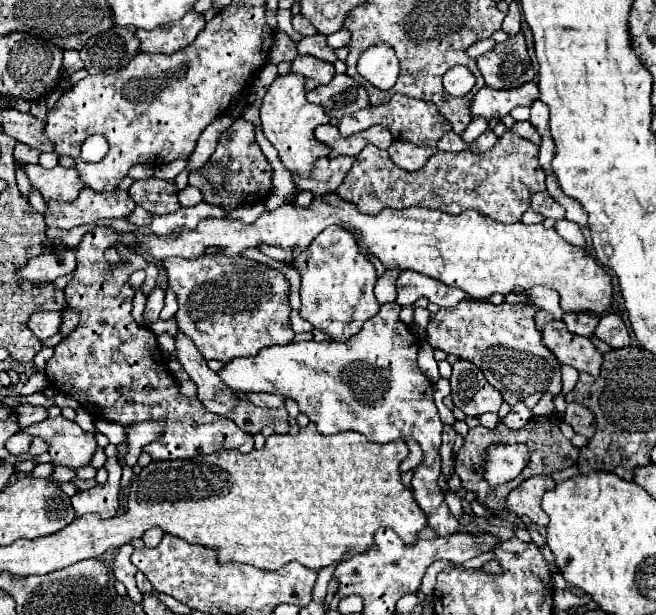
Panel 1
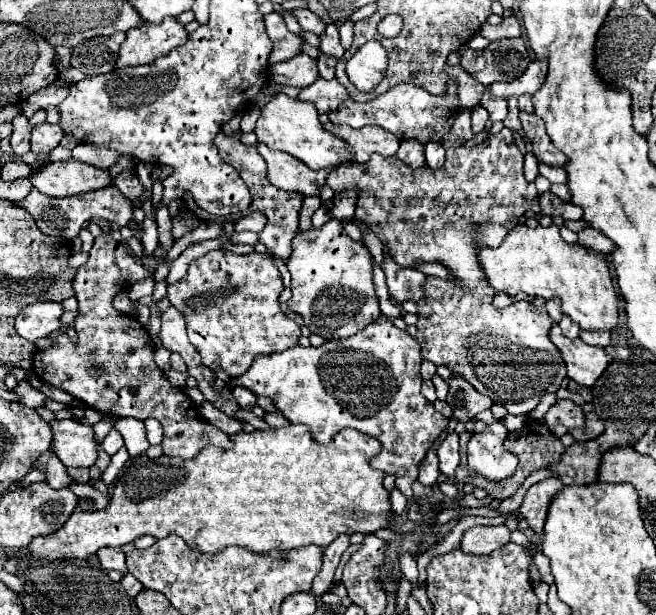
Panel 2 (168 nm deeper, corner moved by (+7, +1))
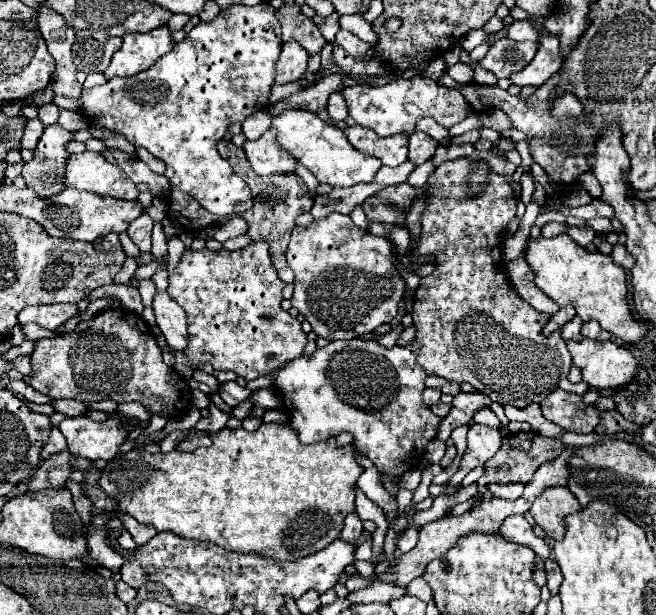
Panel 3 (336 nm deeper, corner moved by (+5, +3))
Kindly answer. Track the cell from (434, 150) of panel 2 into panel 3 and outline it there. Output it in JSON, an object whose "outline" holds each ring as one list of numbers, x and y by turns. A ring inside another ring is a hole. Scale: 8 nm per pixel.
{"outline":[[429,160,429,162,423,162,423,164,419,164,415,170,413,170,413,174,409,176,409,180,407,180,407,184,411,184,413,188,423,188,425,184,427,184,427,180,429,180,429,176,433,174,433,162]]}

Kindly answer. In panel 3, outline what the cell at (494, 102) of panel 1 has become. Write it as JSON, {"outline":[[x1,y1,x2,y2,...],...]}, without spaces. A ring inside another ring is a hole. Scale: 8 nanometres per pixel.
{"outline":[[545,34,539,42,537,56,515,76,511,76,513,84,519,86,541,86,547,82,559,68,563,66,563,52,561,52,561,42,553,34]]}

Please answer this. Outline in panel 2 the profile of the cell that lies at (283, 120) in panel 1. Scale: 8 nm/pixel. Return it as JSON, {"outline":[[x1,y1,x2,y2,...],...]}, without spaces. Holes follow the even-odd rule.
{"outline":[[283,92,275,94,261,108,261,116,257,120,255,134,261,144,267,144,271,150,287,152,287,154,299,158,301,162,305,162,307,166,311,166,313,170,325,168,329,164,339,166,347,160,353,160,351,152,347,150,347,144,341,138,331,136,329,132,323,130,323,126,319,122,319,112,313,106,313,102,301,102,297,98,289,98]]}

